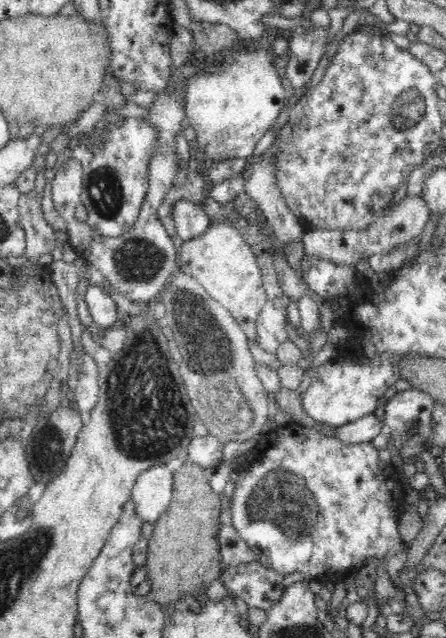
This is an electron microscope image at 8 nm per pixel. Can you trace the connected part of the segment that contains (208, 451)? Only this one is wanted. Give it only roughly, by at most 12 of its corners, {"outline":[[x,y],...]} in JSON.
{"outline":[[210,432],[195,435],[186,459],[212,470],[222,461],[224,444]]}

